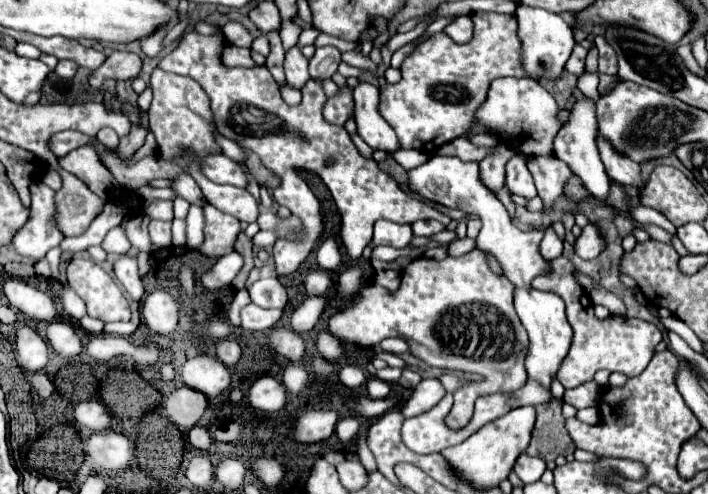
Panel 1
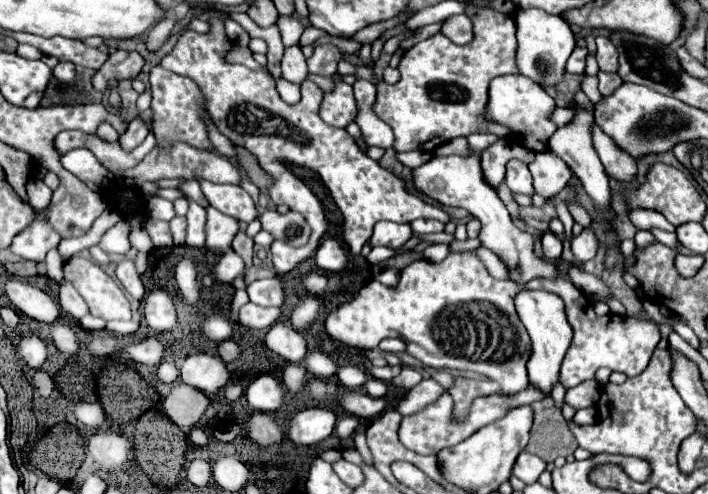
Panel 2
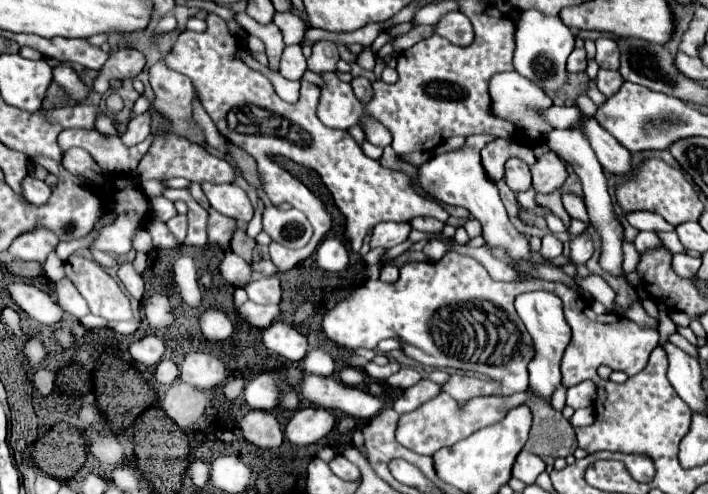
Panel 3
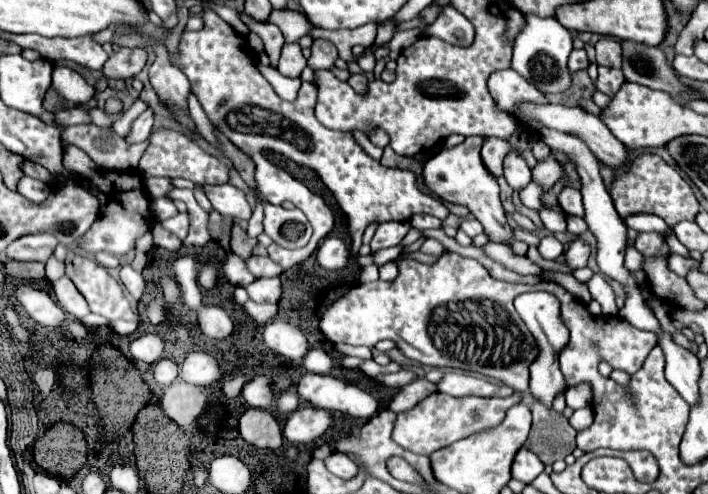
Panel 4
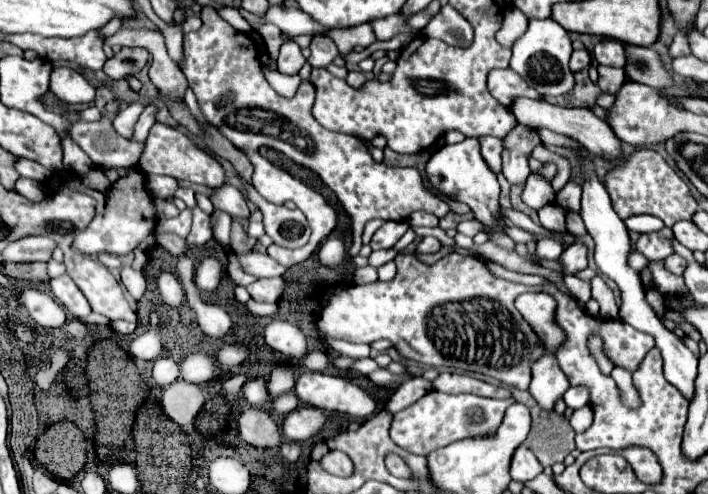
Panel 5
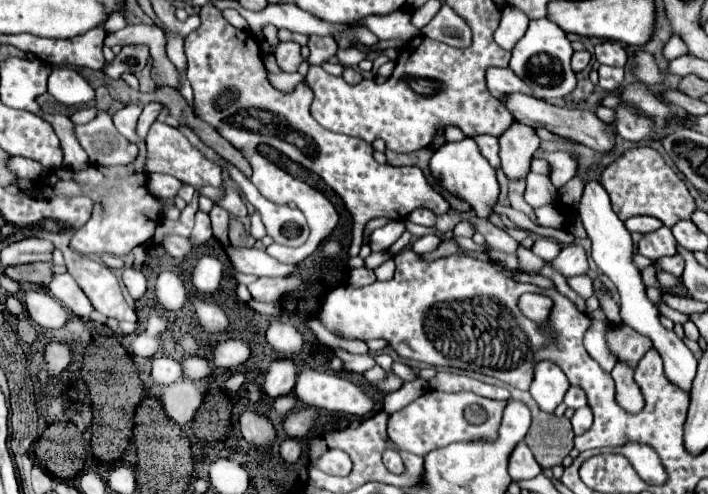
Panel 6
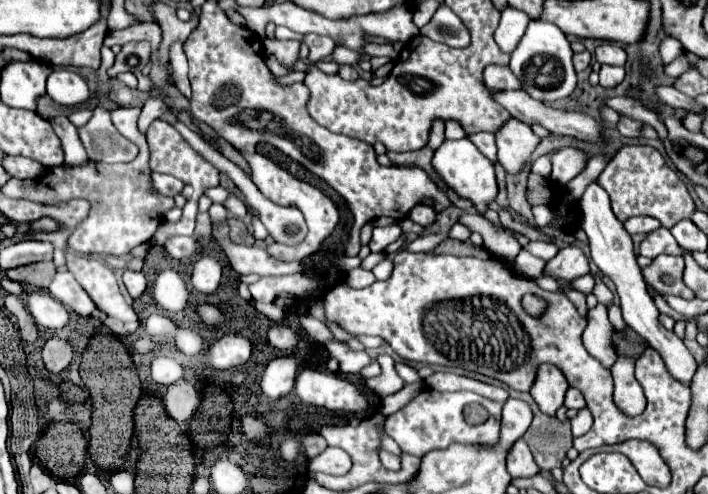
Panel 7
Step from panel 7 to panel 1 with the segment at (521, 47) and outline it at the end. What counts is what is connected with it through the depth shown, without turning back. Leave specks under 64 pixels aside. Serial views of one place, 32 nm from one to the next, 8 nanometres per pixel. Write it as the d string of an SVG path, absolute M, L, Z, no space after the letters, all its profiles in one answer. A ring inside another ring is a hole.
M518 6L516 10L518 18L518 38L522 44L520 56L522 56L522 68L524 72L534 78L534 80L558 80L560 74L564 72L564 64L574 48L574 36L572 28L562 20L558 14L550 14L540 8L530 8L530 6Z

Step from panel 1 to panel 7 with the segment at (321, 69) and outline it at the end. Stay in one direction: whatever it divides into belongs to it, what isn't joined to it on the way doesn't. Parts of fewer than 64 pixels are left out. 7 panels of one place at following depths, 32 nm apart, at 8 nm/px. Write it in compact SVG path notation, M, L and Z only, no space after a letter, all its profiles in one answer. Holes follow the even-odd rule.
M306 34L306 36L304 36L304 44L310 48L310 56L308 56L308 58L310 58L312 62L318 62L318 60L330 56L332 50L336 48L336 44L334 44L330 38L326 38L326 36L316 36L316 34Z

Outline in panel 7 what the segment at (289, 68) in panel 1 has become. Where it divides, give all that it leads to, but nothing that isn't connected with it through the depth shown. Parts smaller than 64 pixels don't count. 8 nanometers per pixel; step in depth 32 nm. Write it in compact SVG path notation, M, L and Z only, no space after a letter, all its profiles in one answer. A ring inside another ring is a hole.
M272 38L272 40L266 40L266 44L264 44L264 52L274 54L286 66L292 66L298 60L298 48L300 48L298 40Z

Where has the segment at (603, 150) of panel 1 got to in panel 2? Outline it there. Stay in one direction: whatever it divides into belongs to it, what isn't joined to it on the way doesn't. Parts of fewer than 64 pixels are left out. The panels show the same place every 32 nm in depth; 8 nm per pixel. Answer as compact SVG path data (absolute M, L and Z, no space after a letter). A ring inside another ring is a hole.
M592 124L592 144L600 156L600 162L604 164L604 170L608 176L618 178L622 182L632 182L636 176L636 162L634 158L624 152L598 124Z

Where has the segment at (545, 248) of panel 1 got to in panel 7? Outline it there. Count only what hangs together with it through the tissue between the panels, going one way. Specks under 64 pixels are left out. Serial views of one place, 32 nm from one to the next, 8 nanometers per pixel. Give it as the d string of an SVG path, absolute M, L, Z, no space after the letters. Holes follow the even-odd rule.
M528 242L524 246L524 250L528 250L532 256L536 258L542 258L542 260L552 260L552 256L556 256L558 248L552 244L552 242Z

